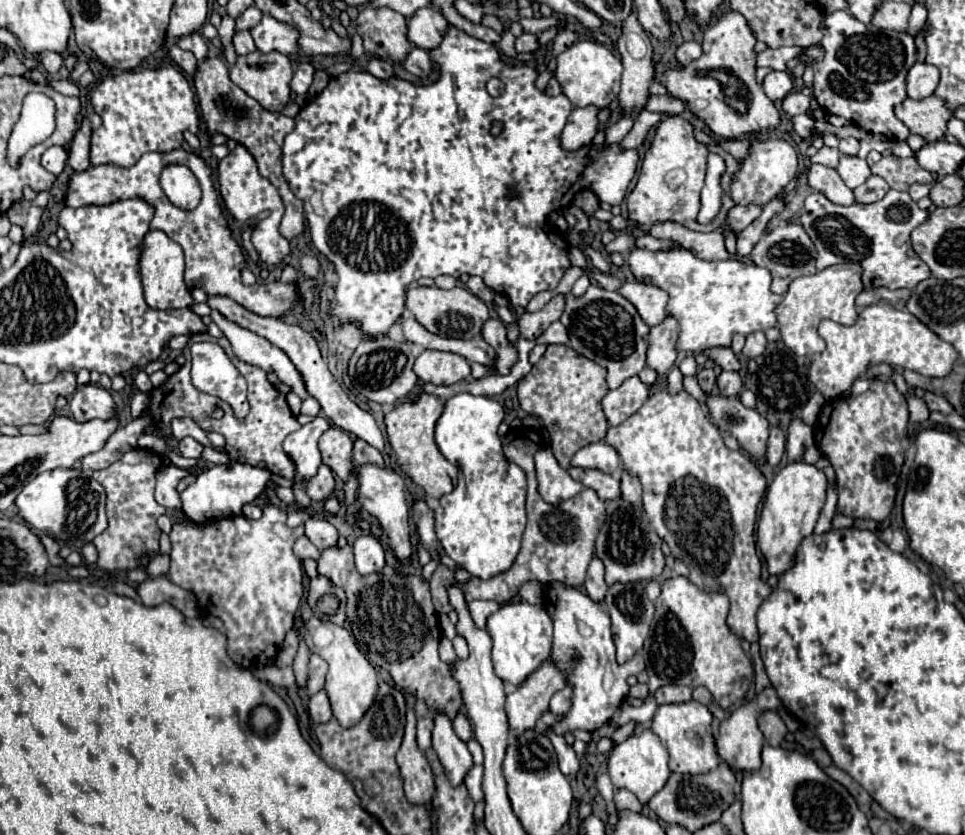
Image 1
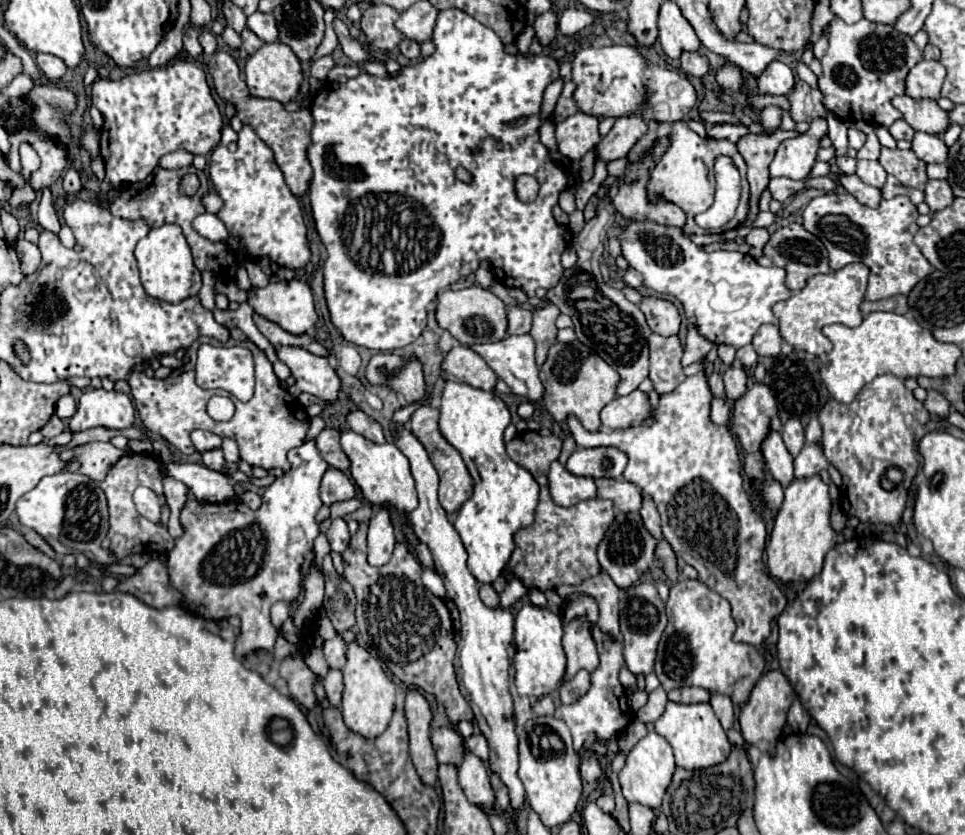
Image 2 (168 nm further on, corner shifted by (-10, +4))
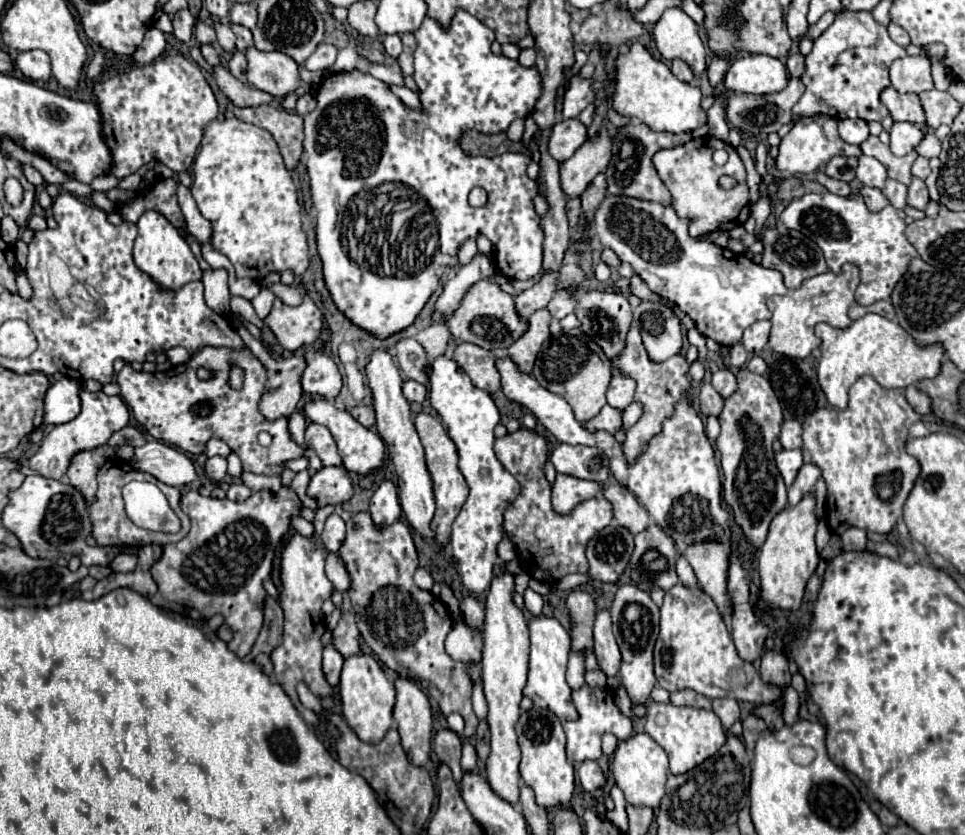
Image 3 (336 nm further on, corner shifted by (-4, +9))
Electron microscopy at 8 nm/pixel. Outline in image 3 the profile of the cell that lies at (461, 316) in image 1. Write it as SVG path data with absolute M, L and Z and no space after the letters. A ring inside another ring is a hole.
M479 281L469 289L461 307L447 321L447 327L451 329L453 337L461 341L475 343L483 349L507 349L511 343L515 343L515 339L519 339L519 335L523 335L523 331L527 331L527 319L519 319L513 295L505 293L493 281Z

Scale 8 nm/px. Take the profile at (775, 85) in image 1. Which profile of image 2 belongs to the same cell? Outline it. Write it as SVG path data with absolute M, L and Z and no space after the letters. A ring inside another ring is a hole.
M775 60L767 66L767 70L757 78L757 86L761 94L771 94L771 96L781 96L781 94L789 94L793 90L795 84L795 76L793 70Z

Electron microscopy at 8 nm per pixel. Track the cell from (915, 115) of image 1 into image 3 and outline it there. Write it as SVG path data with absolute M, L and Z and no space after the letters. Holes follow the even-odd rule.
M887 87L881 93L881 103L889 109L893 121L909 121L915 125L925 123L925 111L921 107L917 93L901 95L893 87Z

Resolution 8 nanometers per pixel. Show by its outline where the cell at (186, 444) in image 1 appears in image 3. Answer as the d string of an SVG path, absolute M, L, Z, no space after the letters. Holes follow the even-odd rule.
M211 457L211 459L207 459L207 463L205 463L205 473L207 473L207 477L209 477L211 481L215 481L215 483L223 481L223 477L227 475L227 461L225 461L223 457Z

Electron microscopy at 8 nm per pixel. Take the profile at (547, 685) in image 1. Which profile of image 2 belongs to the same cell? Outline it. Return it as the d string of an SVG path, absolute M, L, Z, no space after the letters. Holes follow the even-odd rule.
M573 620L565 626L563 634L563 648L567 654L567 668L565 668L565 680L571 680L581 668L587 672L593 672L599 666L599 656L595 642L591 638L591 630L587 622Z

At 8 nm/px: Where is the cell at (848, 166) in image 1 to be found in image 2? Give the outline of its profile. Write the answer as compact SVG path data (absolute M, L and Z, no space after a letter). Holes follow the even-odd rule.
M857 160L857 172L855 172L865 184L881 188L885 184L887 172L877 160Z

